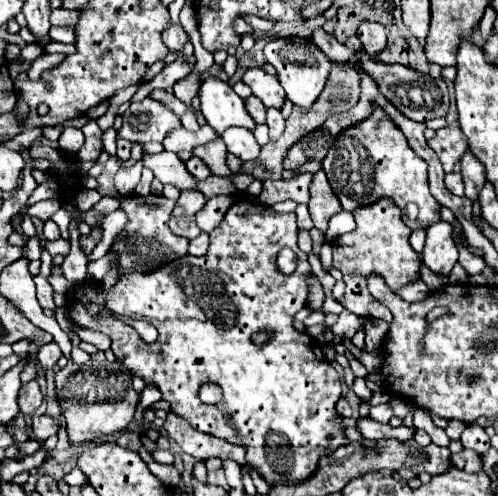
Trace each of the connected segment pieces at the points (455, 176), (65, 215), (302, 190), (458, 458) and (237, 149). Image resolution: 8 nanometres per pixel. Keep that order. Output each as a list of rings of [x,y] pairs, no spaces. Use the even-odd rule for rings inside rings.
[[[459,172],[445,174],[445,186],[447,186],[447,190],[453,192],[455,196],[463,196],[463,192],[465,192],[463,180],[461,180],[461,174],[459,174]]]
[[[59,210],[59,212],[55,212],[55,214],[51,216],[51,220],[59,226],[61,236],[63,236],[65,240],[69,240],[69,212],[67,212],[67,210]]]
[[[297,174],[291,180],[265,180],[259,200],[269,206],[283,200],[295,200],[297,204],[305,204],[309,200],[309,180],[311,174]]]
[[[463,450],[459,454],[451,454],[451,464],[453,464],[453,468],[465,470],[465,472],[479,472],[481,470],[479,454],[473,450]]]
[[[229,128],[221,134],[223,142],[227,144],[227,150],[231,154],[235,154],[237,158],[241,158],[243,162],[245,160],[255,160],[259,156],[259,144],[253,136],[251,130],[247,128]]]

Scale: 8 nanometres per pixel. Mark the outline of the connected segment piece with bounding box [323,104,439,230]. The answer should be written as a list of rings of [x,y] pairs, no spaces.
[[[377,104],[371,106],[369,118],[337,134],[333,148],[329,148],[323,160],[323,170],[343,210],[353,212],[359,206],[387,196],[401,208],[403,222],[411,230],[427,228],[439,220],[439,204],[433,200],[427,184],[427,164],[409,148],[397,124]]]

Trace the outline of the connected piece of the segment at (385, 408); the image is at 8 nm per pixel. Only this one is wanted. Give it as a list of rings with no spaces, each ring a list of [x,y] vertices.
[[[379,404],[379,406],[371,406],[371,414],[373,420],[377,422],[389,422],[393,418],[393,410],[389,404]]]

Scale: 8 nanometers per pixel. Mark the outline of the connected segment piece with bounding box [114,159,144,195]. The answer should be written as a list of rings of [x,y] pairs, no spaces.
[[[140,159],[130,168],[121,168],[115,176],[115,188],[120,195],[126,195],[134,191],[141,179],[143,162]]]

